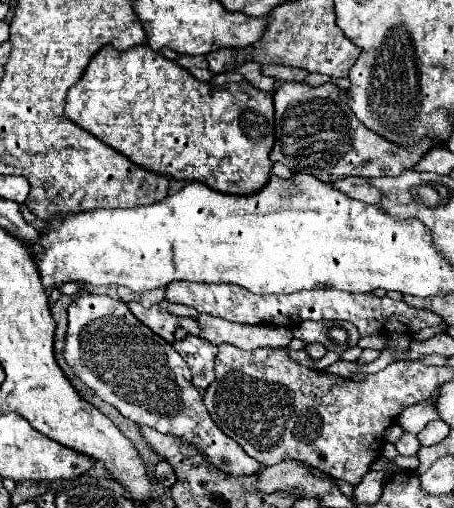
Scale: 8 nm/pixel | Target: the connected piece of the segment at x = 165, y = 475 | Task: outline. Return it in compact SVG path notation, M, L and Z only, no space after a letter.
M158 462L156 464L156 480L164 486L164 488L170 488L174 482L176 482L176 474L174 474L174 470L170 468L170 464L168 462Z

